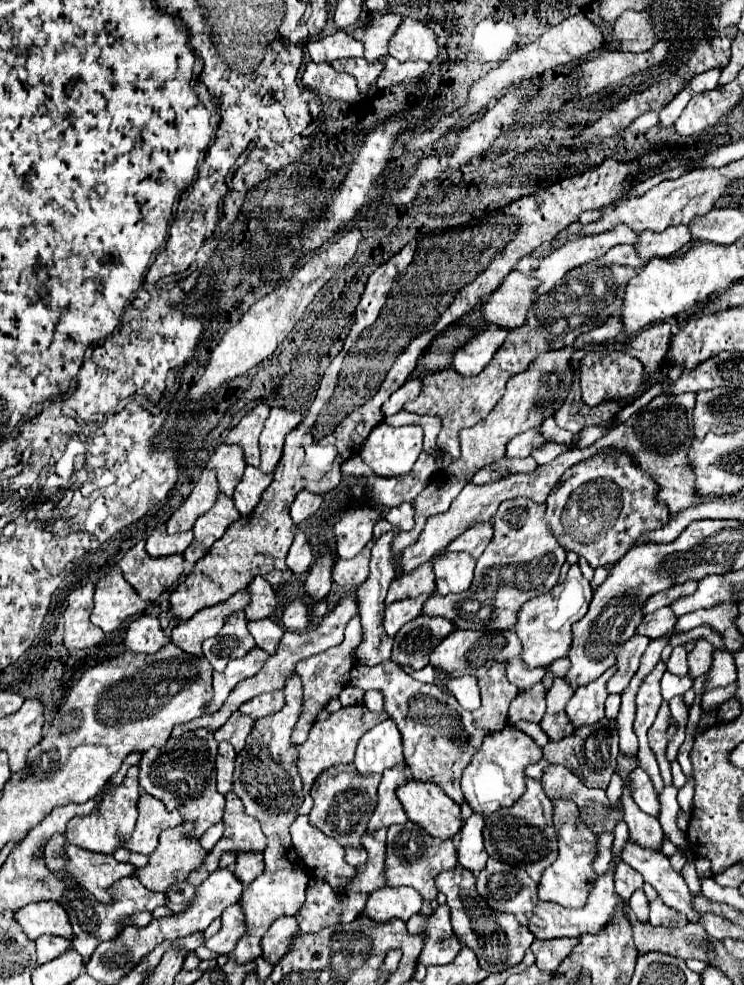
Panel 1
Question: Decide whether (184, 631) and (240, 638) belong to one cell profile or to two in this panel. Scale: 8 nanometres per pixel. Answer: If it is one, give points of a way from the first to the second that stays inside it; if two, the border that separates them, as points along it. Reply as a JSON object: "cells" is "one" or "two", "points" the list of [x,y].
{"cells":"two","points":[[203,656],[203,644],[220,632],[226,617],[229,617],[232,613],[243,611]]}

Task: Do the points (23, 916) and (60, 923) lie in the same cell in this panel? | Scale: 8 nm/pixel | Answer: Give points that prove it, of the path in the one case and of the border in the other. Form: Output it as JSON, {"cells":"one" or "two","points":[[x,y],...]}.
{"cells":"one","points":[[42,919]]}

